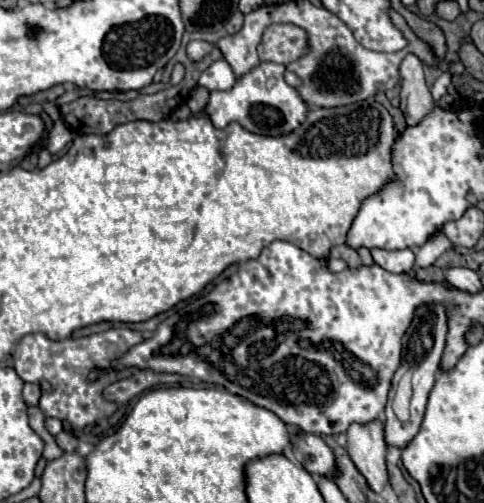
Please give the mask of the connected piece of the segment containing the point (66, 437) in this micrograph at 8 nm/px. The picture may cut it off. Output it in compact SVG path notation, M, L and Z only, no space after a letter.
M63 430L59 436L55 436L55 440L57 440L59 448L63 448L65 452L77 450L77 436L75 436L73 432L65 432L65 430Z

